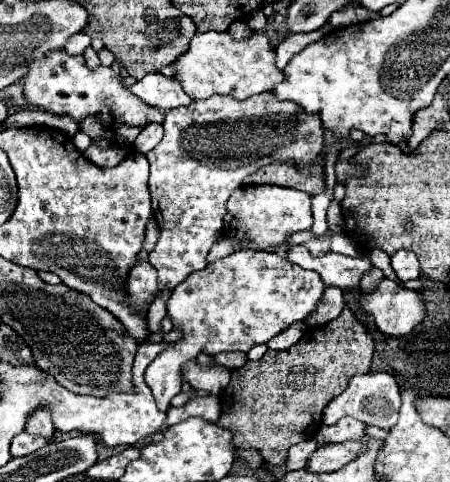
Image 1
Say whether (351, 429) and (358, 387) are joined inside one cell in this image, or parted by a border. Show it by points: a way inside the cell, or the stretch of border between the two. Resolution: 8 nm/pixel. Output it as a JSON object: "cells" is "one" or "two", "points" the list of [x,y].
{"cells":"two","points":[[322,425],[333,426],[342,417],[350,416],[366,424],[366,427]]}

